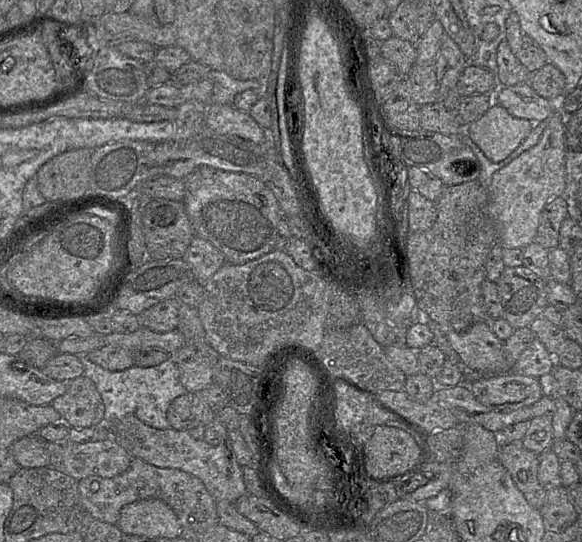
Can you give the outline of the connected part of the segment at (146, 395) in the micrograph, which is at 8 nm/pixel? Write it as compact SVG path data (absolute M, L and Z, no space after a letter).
M87 354L76 355L83 365L83 375L91 379L95 384L98 392L102 397L105 406L104 422L101 425L107 425L109 422L120 420L126 415L134 415L146 425L156 429L168 429L170 424L167 420L166 413L169 405L174 399L187 394L187 389L182 385L179 379L179 369L177 365L170 359L163 363L151 367L139 367L133 365L130 368L120 371L110 371L89 360Z

